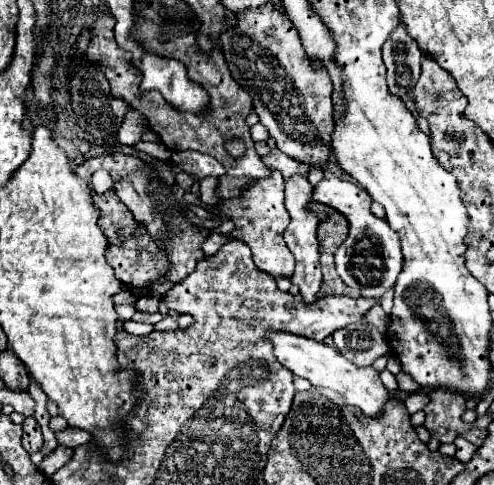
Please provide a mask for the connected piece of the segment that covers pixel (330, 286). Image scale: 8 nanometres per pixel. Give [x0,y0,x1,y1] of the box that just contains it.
[319,265,355,297]

